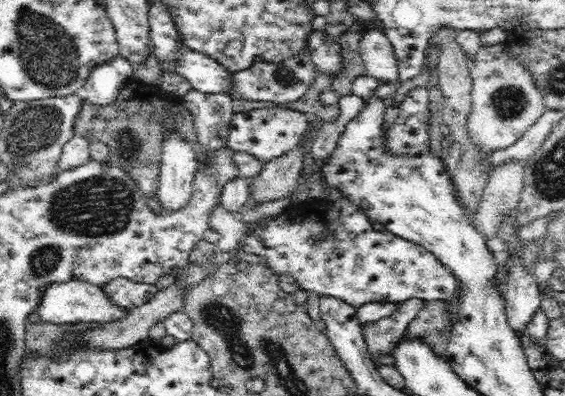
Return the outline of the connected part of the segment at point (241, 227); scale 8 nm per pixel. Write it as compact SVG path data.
M221 204L214 206L214 212L210 214L208 223L210 223L208 228L220 233L220 238L216 243L216 252L230 252L238 249L241 240L257 229L257 223L247 224L240 213L232 214Z

